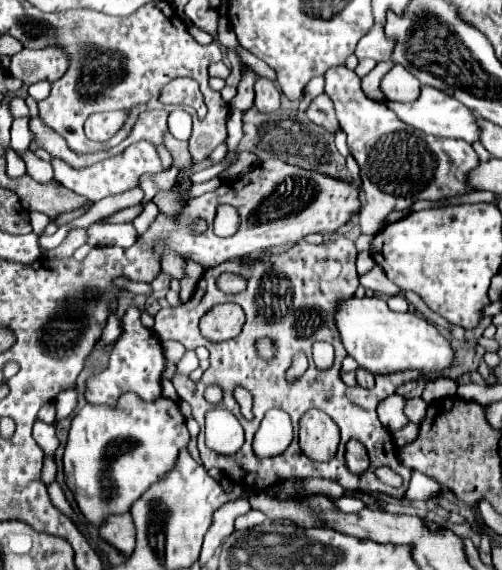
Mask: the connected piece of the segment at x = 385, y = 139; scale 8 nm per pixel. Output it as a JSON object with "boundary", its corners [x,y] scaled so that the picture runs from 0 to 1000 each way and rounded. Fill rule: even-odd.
{"boundary":[[[665,116],[649,130],[649,165],[665,179],[673,214],[681,228],[693,235],[693,260],[705,274],[705,281],[717,291],[717,309],[721,309],[721,330],[729,340],[729,358],[717,368],[717,396],[725,411],[745,411],[757,396],[757,389],[785,368],[809,368],[817,365],[829,351],[892,351],[908,347],[920,340],[944,337],[944,330],[932,323],[932,305],[944,298],[956,281],[944,260],[928,246],[904,246],[904,242],[876,242],[876,239],[857,239],[837,228],[825,228],[821,221],[809,221],[801,211],[785,207],[781,193],[773,186],[749,182],[737,172],[725,168],[725,158],[717,154],[717,137],[709,133],[705,123],[693,123],[689,116]]]}

